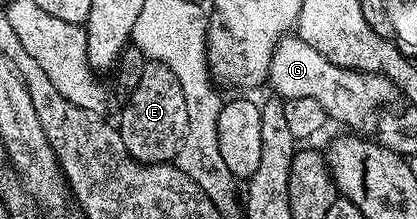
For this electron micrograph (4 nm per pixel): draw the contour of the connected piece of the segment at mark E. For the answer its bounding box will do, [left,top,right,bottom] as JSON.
[119,60,188,164]

